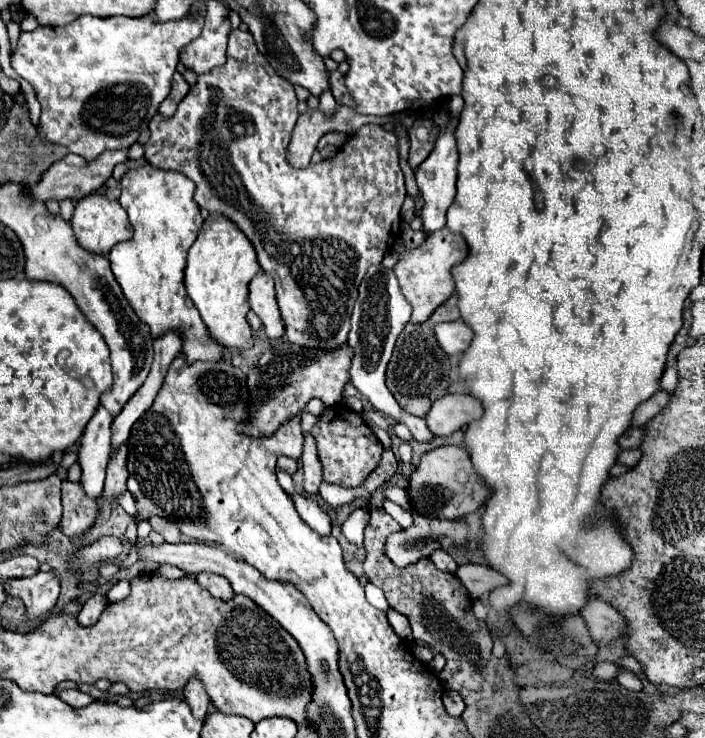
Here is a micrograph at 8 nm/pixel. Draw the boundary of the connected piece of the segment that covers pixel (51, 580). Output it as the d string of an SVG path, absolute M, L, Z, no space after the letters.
M50 571L26 579L6 579L4 587L8 595L16 595L24 601L26 621L30 623L42 623L46 615L52 613L60 593L60 581Z

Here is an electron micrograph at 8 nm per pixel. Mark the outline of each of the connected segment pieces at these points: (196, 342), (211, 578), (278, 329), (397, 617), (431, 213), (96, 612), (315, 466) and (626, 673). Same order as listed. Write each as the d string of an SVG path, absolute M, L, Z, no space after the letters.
M144 163L136 169L128 169L120 181L120 187L120 205L130 217L134 235L132 239L118 243L110 251L108 259L112 273L124 291L124 297L128 299L136 315L150 325L154 337L156 333L164 333L168 329L182 329L182 353L188 357L188 361L218 361L222 357L222 349L208 337L198 309L184 289L186 255L204 223L200 207L194 201L196 185L178 171L164 171L156 169L150 163Z
M198 573L196 581L200 581L200 585L218 599L228 599L234 595L228 579L218 575L218 573Z
M260 271L252 281L250 281L250 309L258 313L258 317L264 323L266 335L270 339L282 337L284 335L284 325L280 323L280 311L276 311L276 299L274 299L274 281L268 273Z
M388 609L386 615L388 615L388 621L390 621L392 629L394 629L404 641L412 641L412 631L410 631L410 623L408 623L406 615L402 615L402 613L394 611L394 609Z
M452 115L448 127L444 131L440 131L430 157L416 171L416 183L424 197L424 207L420 211L420 219L424 223L426 233L434 233L434 231L446 227L446 211L452 205L454 195L456 195L456 175L458 175L458 147L456 147L456 135L454 135L456 127L458 127L458 117Z
M94 595L94 597L90 597L90 599L84 603L84 607L82 607L82 611L78 613L78 617L76 617L78 623L80 623L82 627L94 625L94 623L98 621L98 617L102 615L106 603L108 603L108 599L106 599L104 595Z
M302 419L302 433L304 433L304 453L302 453L302 461L304 461L304 491L306 493L316 493L318 485L322 481L322 465L316 457L316 439L312 437L312 427L314 423L306 423L306 419Z
M620 670L616 680L622 686L633 691L640 691L643 688L641 680L629 670Z

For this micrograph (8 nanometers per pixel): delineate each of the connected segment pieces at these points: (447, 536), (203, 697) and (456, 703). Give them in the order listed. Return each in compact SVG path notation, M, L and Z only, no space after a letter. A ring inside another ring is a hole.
M416 513L414 527L392 533L386 541L388 559L394 565L406 567L420 557L428 557L434 549L460 547L468 543L468 527L462 521L428 521Z
M192 679L186 683L186 687L182 689L182 695L184 695L184 701L190 705L190 711L196 719L204 719L206 713L208 713L208 695L204 693L204 685L200 685L200 681Z
M446 691L442 697L444 706L447 712L454 717L459 717L462 715L463 711L465 710L465 703L463 699L456 691Z

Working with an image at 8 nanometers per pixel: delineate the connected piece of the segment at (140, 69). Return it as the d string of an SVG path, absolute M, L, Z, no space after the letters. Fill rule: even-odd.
M148 13L138 19L98 19L94 15L82 15L64 27L38 27L30 33L20 33L16 51L12 53L12 69L34 87L42 105L38 125L40 137L48 143L66 147L86 161L96 159L106 149L128 149L138 135L148 129L148 121L158 111L160 101L168 97L172 75L178 65L178 53L186 43L200 35L200 29L200 17L156 23L152 21L152 13Z

